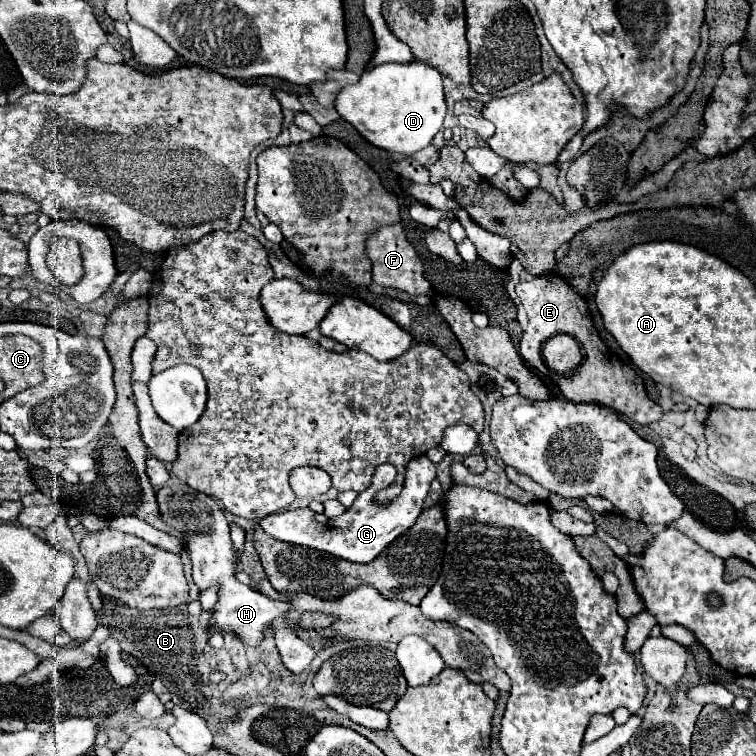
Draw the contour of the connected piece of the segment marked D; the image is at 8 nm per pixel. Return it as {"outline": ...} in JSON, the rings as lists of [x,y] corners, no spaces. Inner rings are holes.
{"outline":[[[423,61],[405,65],[383,63],[365,71],[359,83],[343,87],[335,99],[335,109],[341,119],[351,123],[359,131],[359,135],[371,145],[391,153],[413,155],[425,149],[443,125],[443,77],[439,71],[435,71]]]}

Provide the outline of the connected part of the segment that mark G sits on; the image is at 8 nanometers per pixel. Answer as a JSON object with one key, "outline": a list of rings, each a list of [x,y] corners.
{"outline":[[[421,455],[419,459],[411,459],[411,463],[407,465],[403,493],[387,503],[379,503],[377,493],[387,489],[393,483],[393,467],[385,463],[383,467],[377,467],[377,471],[373,475],[373,485],[367,491],[359,493],[355,503],[341,517],[327,519],[325,515],[313,513],[309,507],[301,507],[301,509],[287,509],[281,513],[271,513],[271,515],[263,517],[259,521],[259,525],[263,527],[263,531],[267,535],[271,535],[279,541],[327,551],[335,557],[341,557],[341,559],[353,561],[353,563],[369,563],[395,537],[399,537],[403,531],[407,531],[415,523],[415,519],[419,517],[419,513],[423,509],[423,501],[429,493],[429,485],[435,477],[437,477],[435,463],[427,455]]]}

